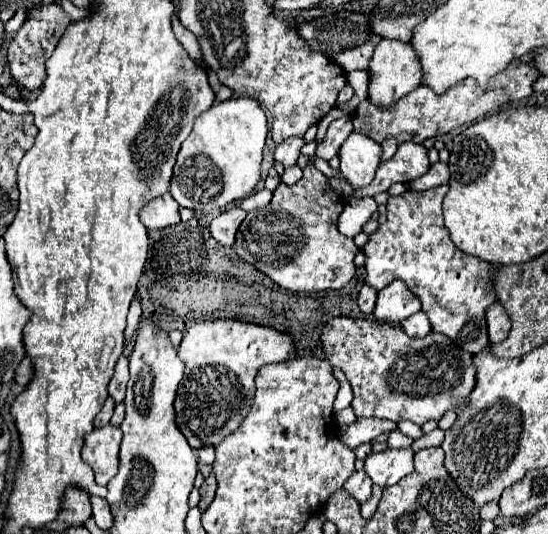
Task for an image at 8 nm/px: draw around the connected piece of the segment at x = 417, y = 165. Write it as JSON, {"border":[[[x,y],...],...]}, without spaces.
{"border":[[[414,141],[400,143],[398,151],[390,161],[380,163],[370,185],[362,189],[352,189],[352,197],[374,197],[382,191],[388,191],[392,183],[406,183],[422,177],[430,169],[426,147]]]}

